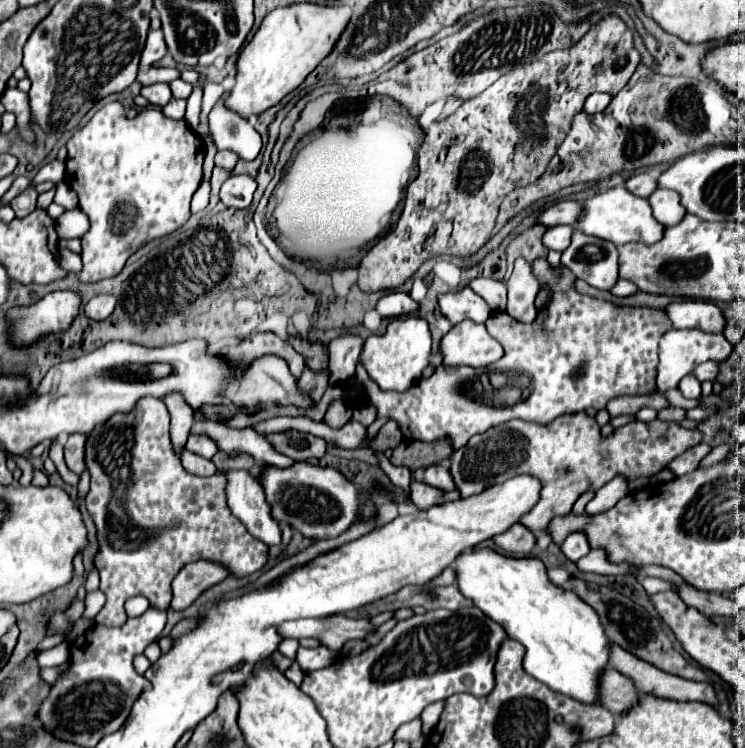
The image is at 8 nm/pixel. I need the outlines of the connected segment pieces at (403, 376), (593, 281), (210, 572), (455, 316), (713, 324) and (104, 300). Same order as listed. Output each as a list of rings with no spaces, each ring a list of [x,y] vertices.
[[[406,315],[392,319],[382,335],[370,335],[364,341],[360,361],[364,363],[368,375],[380,385],[380,389],[406,391],[422,377],[422,371],[428,367],[430,351],[432,351],[432,337],[428,323],[420,317]]]
[[[572,233],[570,247],[562,253],[562,265],[596,289],[612,289],[618,281],[618,249],[604,239]]]
[[[204,559],[204,561],[188,563],[172,583],[174,599],[172,599],[170,607],[174,611],[182,611],[182,609],[190,607],[202,591],[220,583],[228,575],[230,575],[230,571],[222,563],[216,563],[216,561]]]
[[[470,287],[438,295],[438,305],[442,315],[448,317],[452,325],[464,319],[486,323],[486,319],[492,315],[492,309],[488,307],[488,303],[480,295],[476,295]]]
[[[674,301],[664,313],[676,329],[700,329],[706,333],[724,333],[726,315],[710,301]]]
[[[110,293],[96,295],[86,303],[86,315],[90,319],[94,319],[94,321],[102,321],[102,319],[112,315],[116,303],[118,303],[118,299],[114,295],[110,295]]]

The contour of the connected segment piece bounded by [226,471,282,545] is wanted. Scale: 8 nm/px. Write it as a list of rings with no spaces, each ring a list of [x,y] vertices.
[[[228,471],[228,507],[246,529],[266,545],[280,545],[280,523],[272,517],[262,485],[248,471]]]

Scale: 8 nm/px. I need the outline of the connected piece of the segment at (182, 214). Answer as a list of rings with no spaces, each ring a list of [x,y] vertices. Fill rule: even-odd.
[[[114,101],[114,103],[108,103],[104,105],[80,131],[76,131],[70,141],[68,141],[68,159],[66,159],[66,185],[70,185],[76,193],[78,193],[78,207],[88,215],[90,219],[90,231],[82,237],[82,261],[84,261],[84,267],[80,271],[80,281],[88,283],[88,281],[100,281],[104,277],[112,277],[116,273],[122,271],[126,259],[136,251],[140,249],[144,243],[148,241],[154,241],[158,237],[164,237],[172,231],[176,231],[178,227],[182,227],[188,217],[190,217],[190,199],[194,195],[194,191],[200,187],[200,181],[202,181],[202,163],[204,163],[204,141],[200,141],[200,137],[196,135],[196,131],[192,131],[188,127],[188,123],[182,119],[182,121],[172,121],[168,119],[162,111],[154,111],[154,107],[144,107],[134,119],[128,119],[126,113],[124,113],[124,107]]]

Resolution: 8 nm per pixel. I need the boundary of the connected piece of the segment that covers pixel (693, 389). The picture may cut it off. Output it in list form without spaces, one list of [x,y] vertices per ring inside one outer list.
[[[694,373],[686,375],[686,377],[680,381],[678,389],[682,391],[682,395],[684,395],[686,399],[698,399],[698,397],[700,397],[700,381],[694,377]]]

